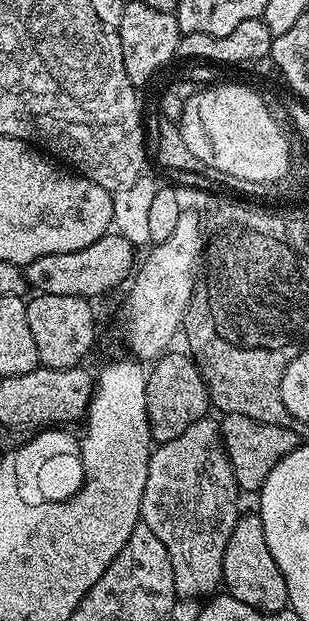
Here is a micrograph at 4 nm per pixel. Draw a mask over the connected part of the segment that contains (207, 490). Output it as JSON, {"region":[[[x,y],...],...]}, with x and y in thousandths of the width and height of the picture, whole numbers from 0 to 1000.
{"region":[[[696,675],[628,680],[576,705],[489,723],[453,837],[511,860],[537,892],[550,892],[573,961],[647,966],[683,961],[715,945],[731,873],[744,873],[744,860],[757,860],[764,839],[783,829],[777,799],[783,787],[725,729]]]}

